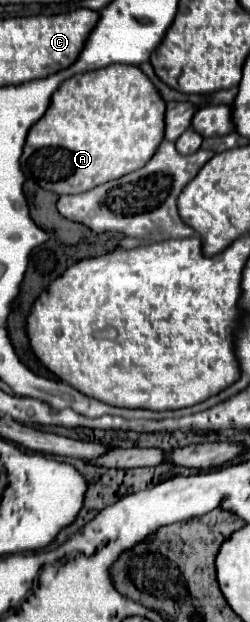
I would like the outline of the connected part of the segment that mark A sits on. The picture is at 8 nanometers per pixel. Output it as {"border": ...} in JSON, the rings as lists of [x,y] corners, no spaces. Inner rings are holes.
{"border":[[[112,64],[108,68],[72,76],[56,88],[48,112],[44,112],[44,116],[32,126],[32,132],[28,132],[28,140],[24,142],[24,152],[20,156],[20,168],[26,178],[50,192],[86,192],[98,184],[114,180],[116,176],[142,168],[152,158],[164,138],[164,108],[166,102],[136,66]]]}

